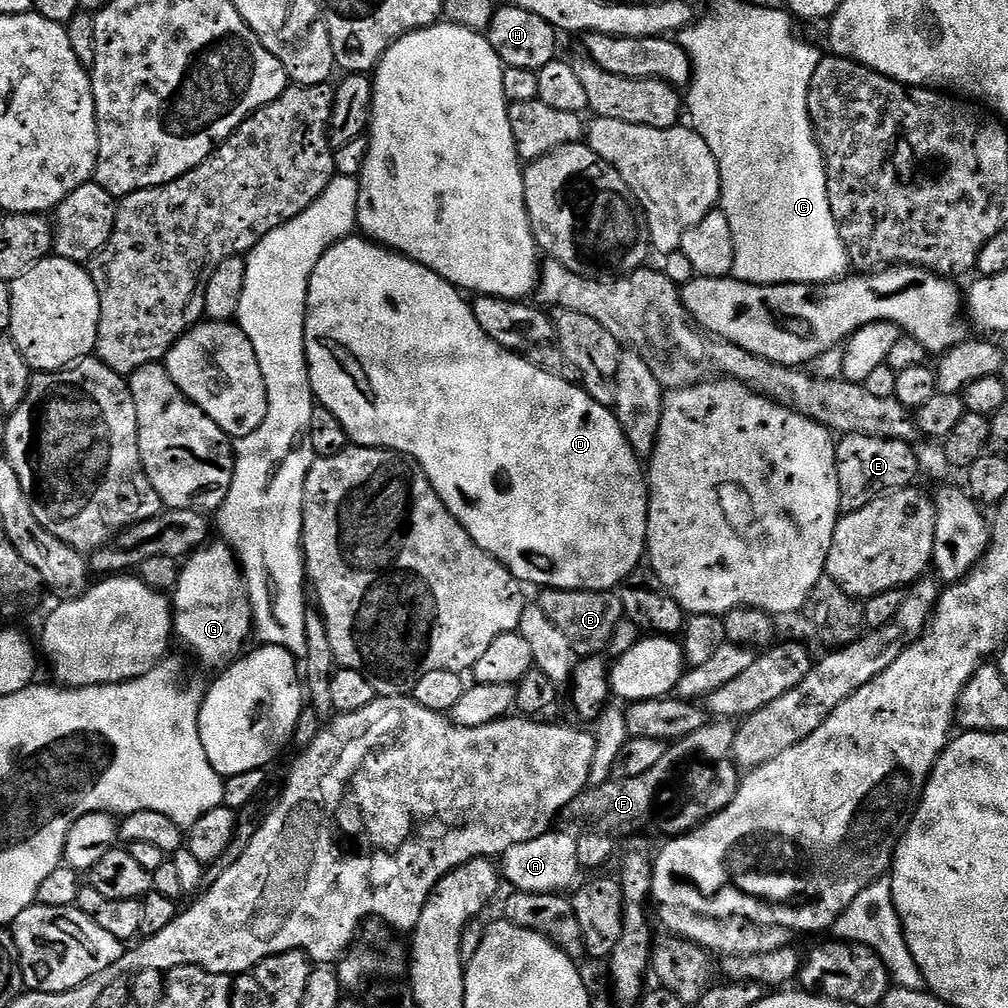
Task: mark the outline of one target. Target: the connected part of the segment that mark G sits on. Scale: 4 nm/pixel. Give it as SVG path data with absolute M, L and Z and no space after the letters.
M219 543L195 549L179 569L174 587L174 636L202 663L223 665L229 658L241 655L248 635L253 635L254 625L252 603L248 600L236 553L227 543Z

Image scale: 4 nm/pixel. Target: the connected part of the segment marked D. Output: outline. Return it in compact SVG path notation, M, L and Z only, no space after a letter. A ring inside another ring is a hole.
M353 234L347 240L339 240L337 244L330 246L330 250L326 250L326 254L322 254L318 266L314 266L314 270L308 279L308 313L304 319L304 349L308 359L308 377L310 378L313 397L318 401L319 407L330 410L330 414L334 414L334 418L338 418L338 422L342 422L349 441L353 445L361 448L391 448L394 452L403 452L405 456L420 464L424 473L430 478L434 490L440 495L442 502L450 510L450 514L454 514L454 518L458 518L458 522L464 527L466 534L470 534L470 538L474 538L474 542L482 550L486 550L501 564L505 564L517 580L525 585L544 584L540 586L545 589L565 588L566 590L582 590L583 592L606 592L615 589L624 583L625 578L630 573L641 567L646 556L646 545L648 543L648 485L641 457L637 456L636 451L630 446L615 411L609 405L599 404L579 383L550 374L546 370L531 364L523 355L510 352L498 342L494 342L486 334L486 330L482 330L482 326L478 326L478 318L474 318L471 303L467 299L464 301L463 298L465 299L461 289L457 288L455 284L451 284L450 281L443 280L434 270L416 263L408 256L401 256L400 253L392 251L391 248L385 248L383 244L378 244L375 240L369 240L360 234Z

